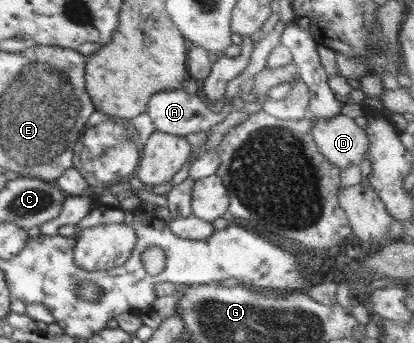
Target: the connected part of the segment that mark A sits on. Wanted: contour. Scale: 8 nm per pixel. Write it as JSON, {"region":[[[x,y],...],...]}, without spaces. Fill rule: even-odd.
{"region":[[[183,89],[168,90],[151,95],[147,105],[147,114],[152,118],[158,131],[177,136],[208,132],[224,119],[224,113],[210,106],[201,95],[189,94]]]}

